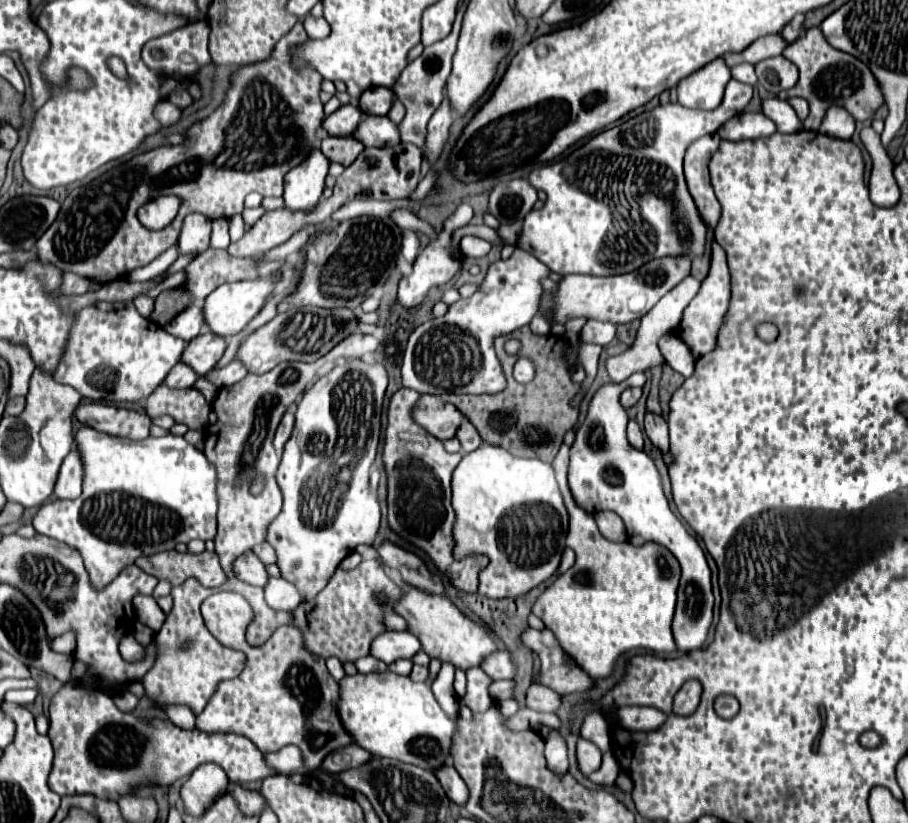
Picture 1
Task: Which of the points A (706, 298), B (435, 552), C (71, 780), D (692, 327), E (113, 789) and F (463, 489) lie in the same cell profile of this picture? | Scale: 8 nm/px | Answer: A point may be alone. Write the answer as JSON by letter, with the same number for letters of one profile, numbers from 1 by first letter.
{"A":1,"B":2,"C":3,"D":1,"E":3,"F":4}

